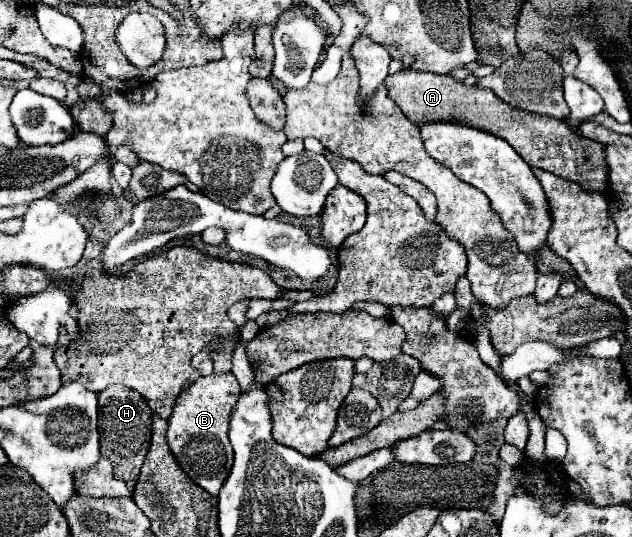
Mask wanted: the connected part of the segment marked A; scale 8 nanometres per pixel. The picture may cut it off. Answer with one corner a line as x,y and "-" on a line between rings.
405,69
389,75
385,79
385,85
389,89
389,97
393,97
393,101
415,125
421,125
425,121
457,121
475,129
483,129
505,139
531,167
541,167
557,177
575,181
585,191
597,191
605,195
605,191
609,189
605,147
575,133
565,121
515,109
511,105
505,105
499,97
495,99
493,91
477,85
465,85
447,75

